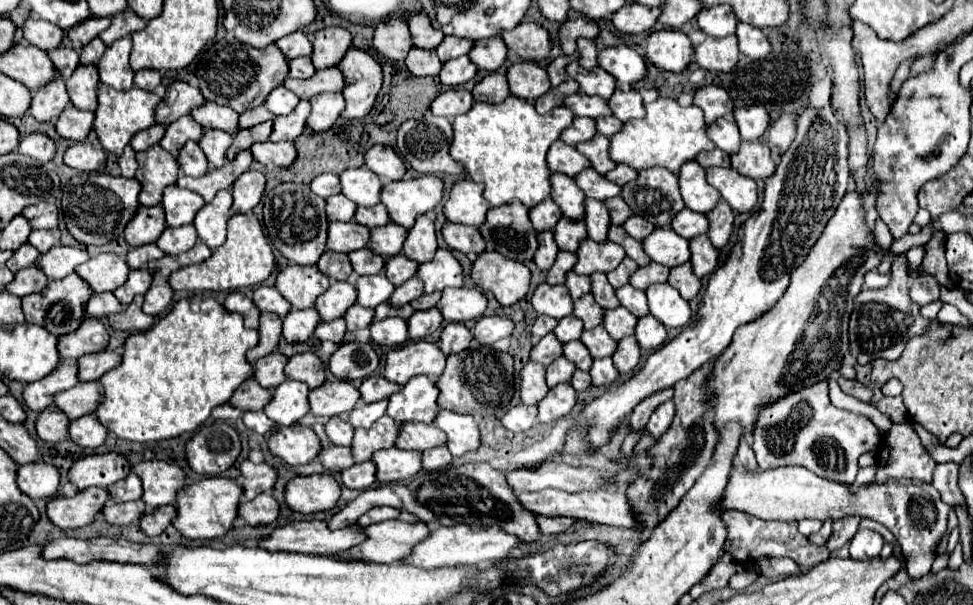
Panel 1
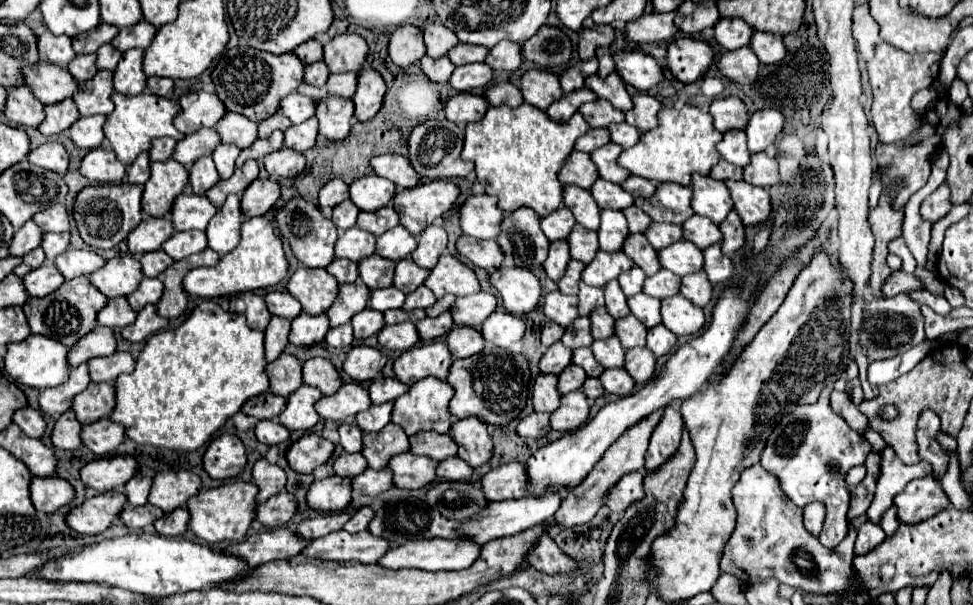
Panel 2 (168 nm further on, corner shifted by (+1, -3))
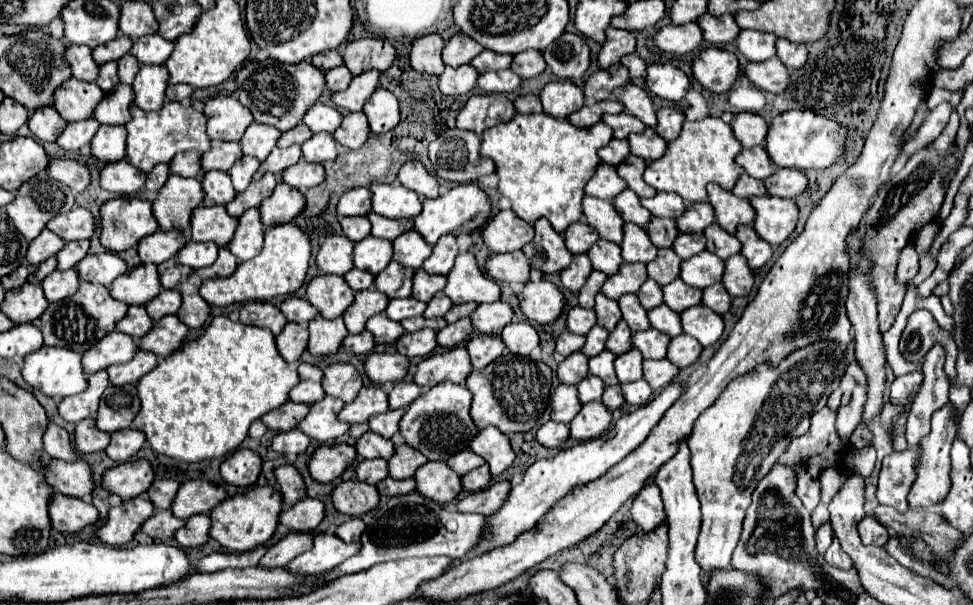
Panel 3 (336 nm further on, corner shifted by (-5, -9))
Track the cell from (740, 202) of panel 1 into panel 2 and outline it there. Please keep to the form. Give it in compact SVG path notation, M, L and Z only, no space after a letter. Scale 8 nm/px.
M727 180L725 184L731 190L735 210L745 226L755 226L771 216L773 202L765 188L757 188L747 182L735 182L735 180Z

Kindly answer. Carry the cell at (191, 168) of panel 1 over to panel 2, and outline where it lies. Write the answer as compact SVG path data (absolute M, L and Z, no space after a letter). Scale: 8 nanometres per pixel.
M201 158L201 162L195 162L191 166L191 172L189 172L189 182L193 186L193 194L201 196L205 194L209 188L213 188L217 182L219 182L219 172L213 164L213 158Z

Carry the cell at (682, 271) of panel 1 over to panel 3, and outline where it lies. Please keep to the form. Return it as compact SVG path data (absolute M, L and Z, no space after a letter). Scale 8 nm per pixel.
M717 282L717 284L703 290L703 304L707 308L711 308L713 312L717 312L717 314L725 314L731 306L731 296L723 290L723 284Z

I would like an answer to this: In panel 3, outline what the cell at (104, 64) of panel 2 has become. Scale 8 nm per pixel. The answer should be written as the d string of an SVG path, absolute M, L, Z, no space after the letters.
M125 54L123 58L117 60L117 66L119 66L119 80L123 84L131 84L135 74L137 74L137 70L139 70L139 62L135 60L135 56Z

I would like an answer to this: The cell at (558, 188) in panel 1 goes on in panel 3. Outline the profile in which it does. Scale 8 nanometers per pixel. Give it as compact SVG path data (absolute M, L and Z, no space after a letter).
M585 196L583 198L583 216L599 232L599 238L605 238L605 240L615 242L615 244L621 242L623 220L615 212L615 208L609 200L599 200L599 198L593 198L593 196Z

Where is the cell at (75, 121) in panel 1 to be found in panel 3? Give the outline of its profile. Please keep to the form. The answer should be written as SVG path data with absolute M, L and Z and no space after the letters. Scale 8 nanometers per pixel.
M99 126L99 132L91 140L91 154L101 162L117 162L125 156L125 126Z

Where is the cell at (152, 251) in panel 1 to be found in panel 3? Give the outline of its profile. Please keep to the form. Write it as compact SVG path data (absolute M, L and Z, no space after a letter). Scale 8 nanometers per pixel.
M175 258L165 260L163 264L159 264L157 270L159 270L159 280L161 280L161 286L163 286L163 288L175 288L177 282L179 282L183 276L189 276L189 274L193 272L191 268L179 264Z

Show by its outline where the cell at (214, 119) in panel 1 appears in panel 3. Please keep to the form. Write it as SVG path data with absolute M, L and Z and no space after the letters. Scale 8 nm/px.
M251 122L251 128L247 128L247 132L243 134L243 140L239 144L243 148L243 154L255 156L257 160L265 160L269 156L269 152L275 148L279 134L281 132L277 128Z

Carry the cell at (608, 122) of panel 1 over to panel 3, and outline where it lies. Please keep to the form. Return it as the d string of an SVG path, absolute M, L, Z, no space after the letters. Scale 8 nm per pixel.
M649 126L645 128L645 132L631 134L627 140L629 140L629 146L631 146L631 154L641 156L647 162L657 160L665 154L667 142L661 136L657 136L657 132L653 132L653 128L649 128Z

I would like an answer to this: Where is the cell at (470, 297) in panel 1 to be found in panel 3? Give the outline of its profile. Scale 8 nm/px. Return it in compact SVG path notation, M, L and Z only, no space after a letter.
M497 300L493 304L479 304L471 314L471 324L483 334L499 334L499 330L503 330L503 324L511 322L511 318L511 306L507 302Z

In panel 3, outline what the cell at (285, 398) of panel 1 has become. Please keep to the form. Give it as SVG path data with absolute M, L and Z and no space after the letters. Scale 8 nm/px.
M325 396L323 400L309 406L309 414L297 424L297 428L317 442L335 440L349 430L349 424L337 420L337 412L343 406L345 406L343 400Z

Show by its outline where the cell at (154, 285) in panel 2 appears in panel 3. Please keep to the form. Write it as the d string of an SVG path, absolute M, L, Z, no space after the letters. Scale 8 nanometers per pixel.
M163 290L159 292L159 296L155 296L155 300L149 300L145 304L145 310L151 316L151 320L157 322L165 314L177 314L179 306L181 306L179 290Z

